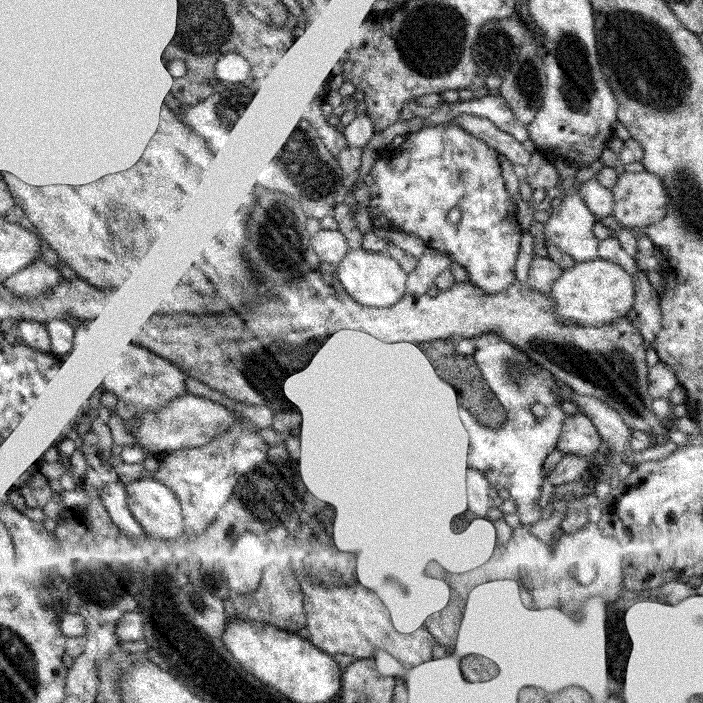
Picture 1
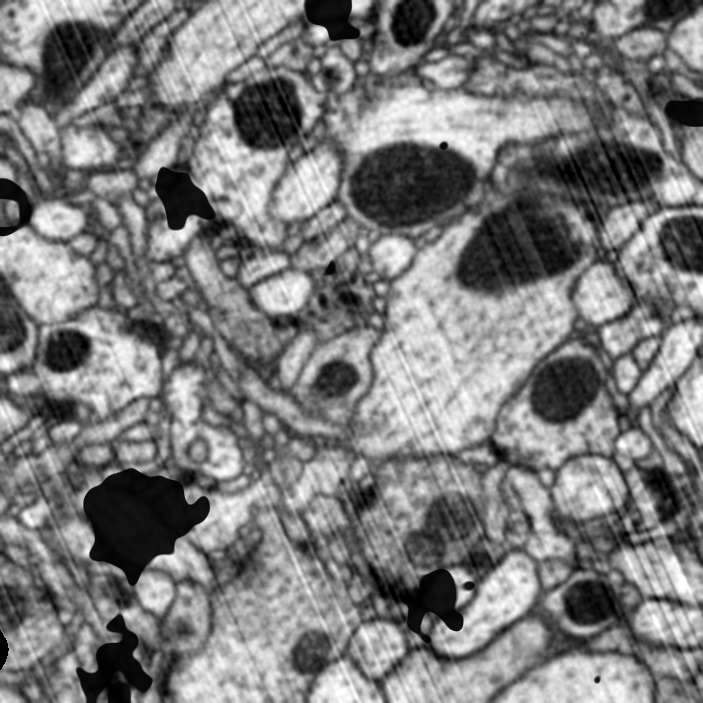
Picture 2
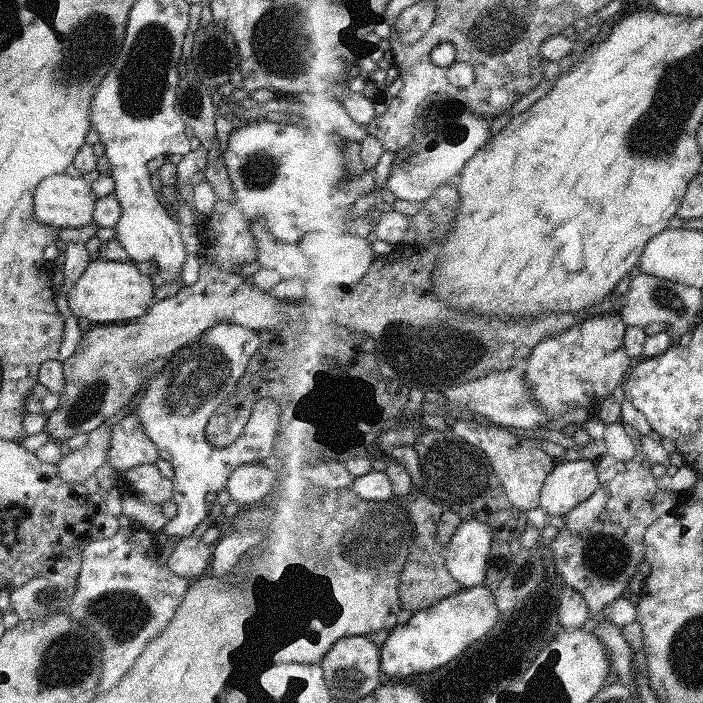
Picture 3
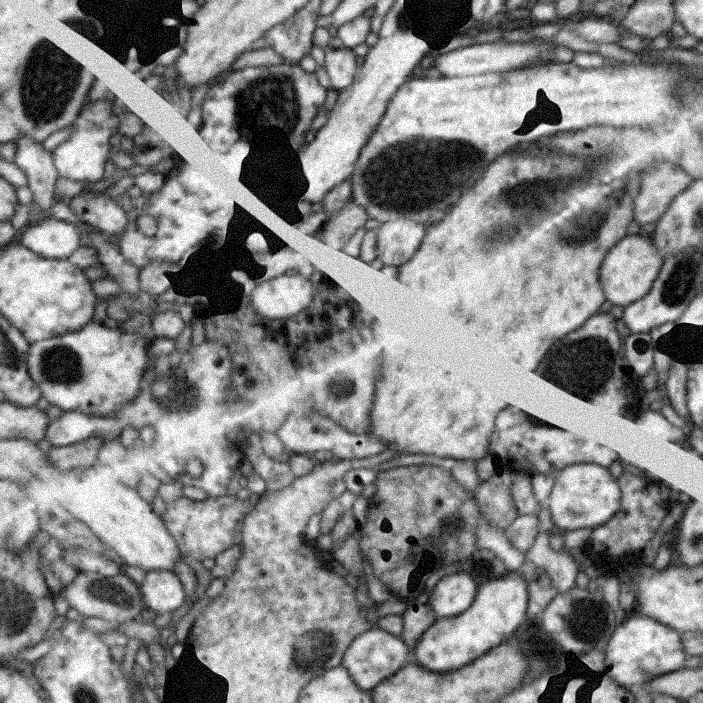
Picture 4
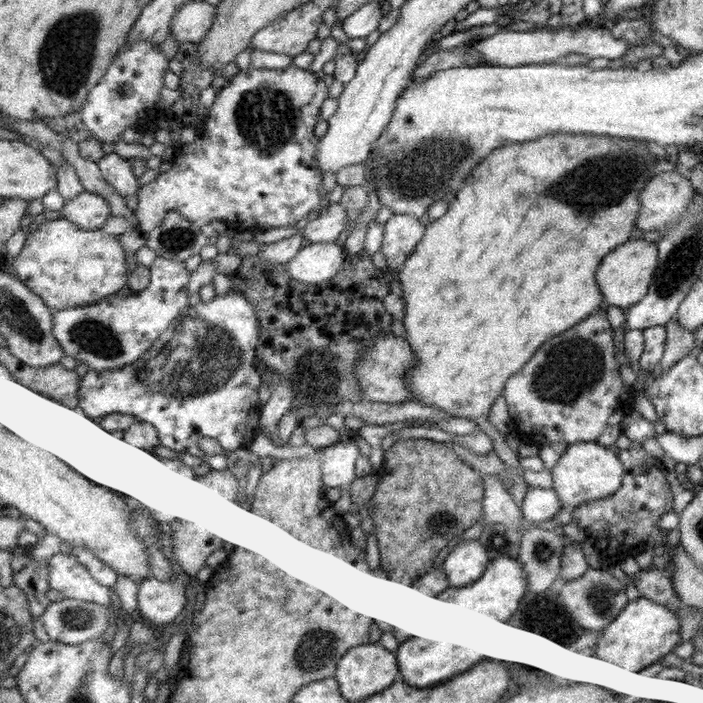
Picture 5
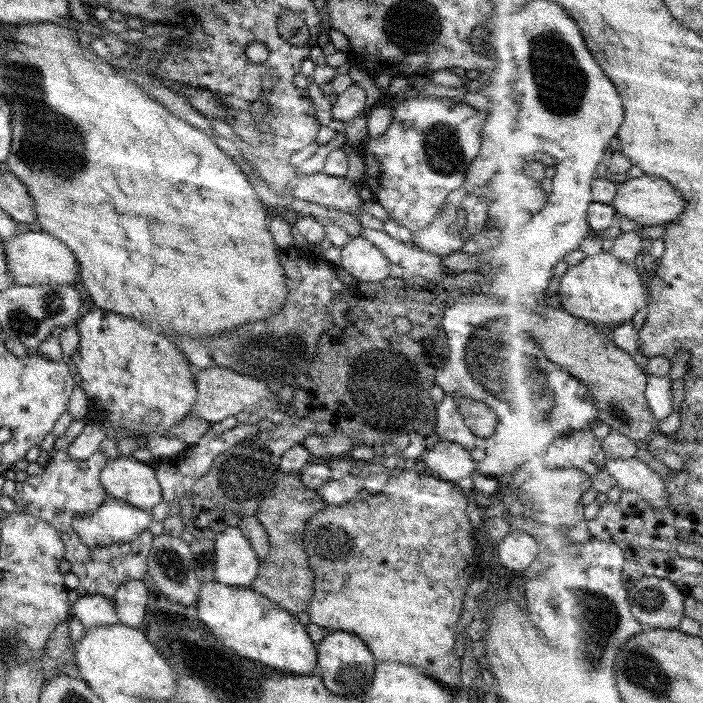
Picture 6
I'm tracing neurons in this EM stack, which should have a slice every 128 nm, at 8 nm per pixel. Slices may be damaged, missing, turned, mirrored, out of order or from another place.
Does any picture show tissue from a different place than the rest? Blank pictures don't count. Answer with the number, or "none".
none

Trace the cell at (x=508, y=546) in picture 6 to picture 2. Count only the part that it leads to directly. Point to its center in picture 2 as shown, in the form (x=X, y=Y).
(x=155, y=590)

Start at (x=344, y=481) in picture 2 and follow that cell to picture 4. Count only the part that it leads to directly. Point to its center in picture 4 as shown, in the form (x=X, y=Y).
(x=284, y=619)

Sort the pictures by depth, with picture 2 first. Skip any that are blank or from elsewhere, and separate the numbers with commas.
2, 4, 5, 6, 3, 1

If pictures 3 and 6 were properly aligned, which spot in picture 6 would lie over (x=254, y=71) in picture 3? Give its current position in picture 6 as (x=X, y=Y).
(x=447, y=55)

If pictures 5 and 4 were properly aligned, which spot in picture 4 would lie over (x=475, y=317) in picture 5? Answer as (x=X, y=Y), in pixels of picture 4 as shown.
(x=489, y=309)

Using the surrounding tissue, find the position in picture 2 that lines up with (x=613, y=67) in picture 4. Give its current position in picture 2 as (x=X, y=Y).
(x=602, y=88)

